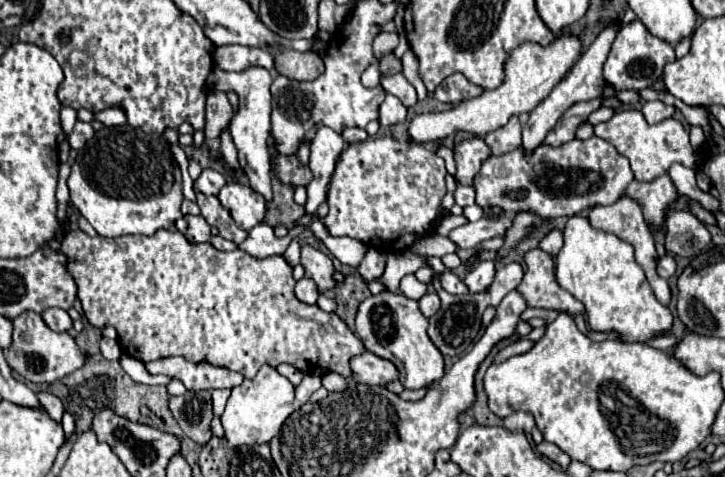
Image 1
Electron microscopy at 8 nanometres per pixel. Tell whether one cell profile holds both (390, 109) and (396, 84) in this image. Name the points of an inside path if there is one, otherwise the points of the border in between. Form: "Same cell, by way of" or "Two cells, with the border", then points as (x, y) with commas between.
Two cells, with the border (386, 94), (393, 94), (393, 96), (399, 98), (399, 100), (401, 100), (401, 102), (408, 109)

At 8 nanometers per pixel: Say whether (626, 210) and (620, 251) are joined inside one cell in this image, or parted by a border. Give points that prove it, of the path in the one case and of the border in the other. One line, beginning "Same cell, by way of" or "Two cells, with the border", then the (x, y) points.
Two cells, with the border (586, 213), (589, 222), (591, 222), (594, 228), (616, 234), (619, 238), (633, 246), (635, 260), (645, 271), (645, 276), (655, 294)

